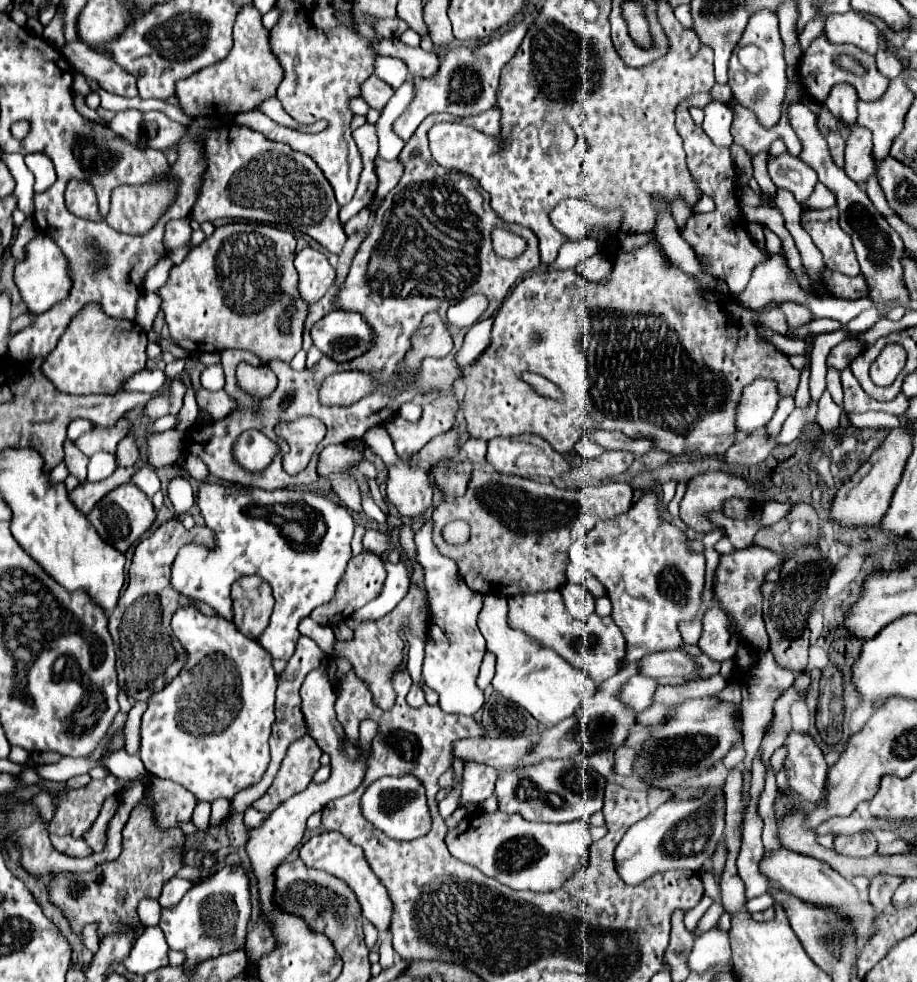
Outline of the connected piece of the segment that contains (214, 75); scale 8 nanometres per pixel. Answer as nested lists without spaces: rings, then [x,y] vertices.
[[[243,9],[233,27],[231,53],[221,63],[205,67],[189,79],[177,81],[175,95],[179,99],[179,109],[191,119],[213,117],[221,111],[247,113],[257,109],[265,99],[275,97],[281,79],[283,69],[275,53],[269,49],[269,29],[263,27],[261,13],[257,9]]]

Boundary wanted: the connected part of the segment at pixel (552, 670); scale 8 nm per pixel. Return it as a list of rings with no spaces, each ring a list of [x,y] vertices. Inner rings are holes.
[[[487,595],[477,625],[487,641],[487,651],[495,655],[495,677],[493,677],[495,691],[501,693],[505,699],[519,703],[545,727],[553,727],[559,721],[571,717],[579,709],[579,703],[595,693],[595,683],[587,673],[571,667],[553,649],[543,647],[537,639],[529,637],[525,631],[511,629],[507,621],[505,597]]]

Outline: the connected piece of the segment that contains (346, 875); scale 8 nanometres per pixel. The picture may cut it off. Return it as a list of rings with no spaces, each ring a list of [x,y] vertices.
[[[325,831],[321,835],[311,837],[303,847],[301,847],[301,861],[311,867],[311,869],[323,869],[331,875],[337,875],[339,879],[343,879],[357,895],[361,907],[363,907],[363,917],[373,923],[377,927],[377,931],[385,933],[391,925],[391,915],[393,915],[393,903],[391,897],[387,893],[387,889],[383,887],[383,883],[379,881],[379,877],[371,871],[365,853],[359,845],[349,843],[339,831]]]

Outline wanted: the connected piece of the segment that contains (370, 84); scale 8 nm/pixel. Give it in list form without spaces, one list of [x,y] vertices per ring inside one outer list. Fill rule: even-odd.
[[[371,75],[371,77],[363,83],[363,87],[361,87],[361,97],[363,97],[363,101],[365,101],[371,109],[377,109],[377,111],[381,111],[381,109],[385,107],[385,103],[391,99],[391,95],[393,95],[393,87],[387,85],[385,81],[377,79],[375,75]]]

